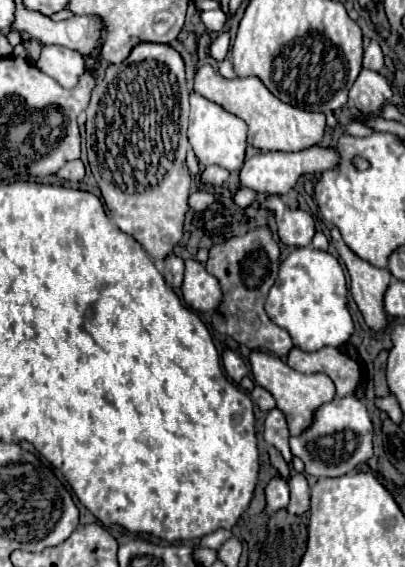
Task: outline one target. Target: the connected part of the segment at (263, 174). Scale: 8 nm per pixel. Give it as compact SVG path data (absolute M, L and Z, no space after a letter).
M314 145L314 147L298 151L298 153L260 153L260 155L254 155L254 157L244 161L244 165L240 169L240 183L248 189L254 189L256 193L284 195L290 189L294 189L296 183L304 175L338 169L338 163L340 163L340 155L338 155L336 147Z

